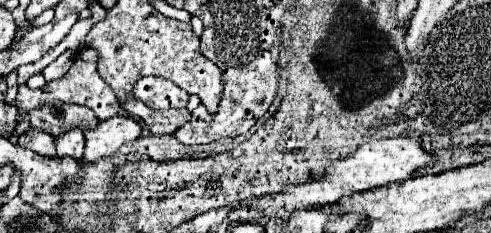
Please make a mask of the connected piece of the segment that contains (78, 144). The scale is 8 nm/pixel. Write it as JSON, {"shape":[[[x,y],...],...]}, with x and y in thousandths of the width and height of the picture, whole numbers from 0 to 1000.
{"shape":[[[145,554],[116,597],[116,674],[141,665],[161,691],[169,674],[169,639],[173,639],[173,588],[165,554]]]}

